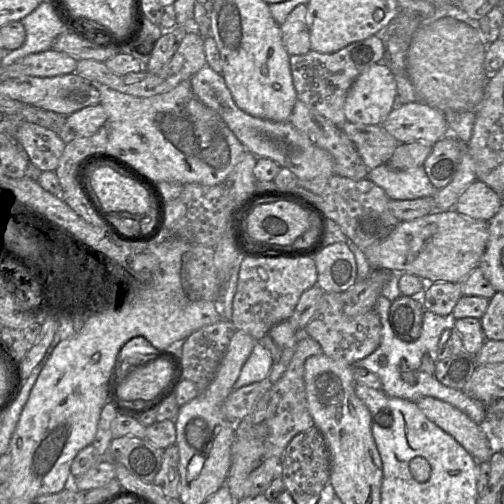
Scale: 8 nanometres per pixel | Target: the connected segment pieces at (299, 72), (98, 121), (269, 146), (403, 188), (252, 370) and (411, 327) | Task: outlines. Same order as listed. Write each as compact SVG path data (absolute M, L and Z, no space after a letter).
M377 36L354 42L341 50L323 54L309 51L304 55L289 57L292 82L297 100L302 101L320 115L330 120L337 128L342 129L347 122L344 114L344 103L349 89L356 78L370 66L384 59L384 44Z
M101 104L91 105L91 106L85 107L83 109L80 109L80 110L68 115L66 117L65 123L62 126L62 128L60 129L59 133L56 133L56 134L58 134L62 139L65 140L65 145L66 145L66 140L73 140L75 138L81 138L84 136L93 135L102 126L104 126L106 122L107 122L107 113L106 113L105 109L102 107L102 105Z
M208 65L191 77L190 83L194 95L222 118L247 151L257 157L275 161L281 168L287 168L302 180L334 175L333 159L329 152L315 146L289 121L274 122L251 116L241 110L236 105L223 76L214 72Z
M383 164L370 170L366 178L382 188L390 200L434 197L437 191L428 179L423 166L395 172Z
M257 340L233 385L233 391L267 378L273 364L274 361L269 350Z
M401 295L391 303L389 322L395 335L414 342L421 334L425 308L418 297Z

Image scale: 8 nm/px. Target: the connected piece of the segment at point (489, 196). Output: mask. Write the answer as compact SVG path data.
M476 180L460 194L454 209L472 219L489 221L502 204L499 193L484 182Z

